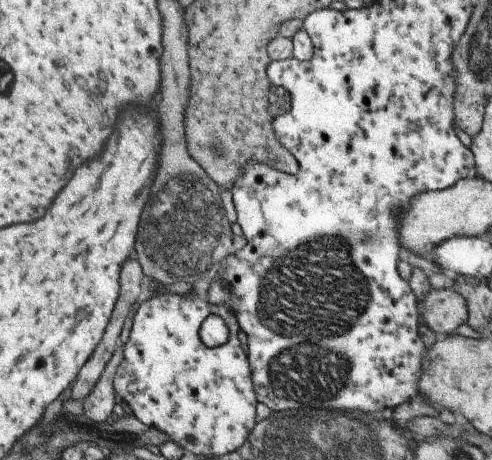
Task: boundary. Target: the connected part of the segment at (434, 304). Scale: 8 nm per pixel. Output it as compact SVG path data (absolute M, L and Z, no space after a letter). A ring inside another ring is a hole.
M452 286L430 290L424 301L417 304L417 310L434 333L450 335L459 326L467 324L469 318L466 300Z

